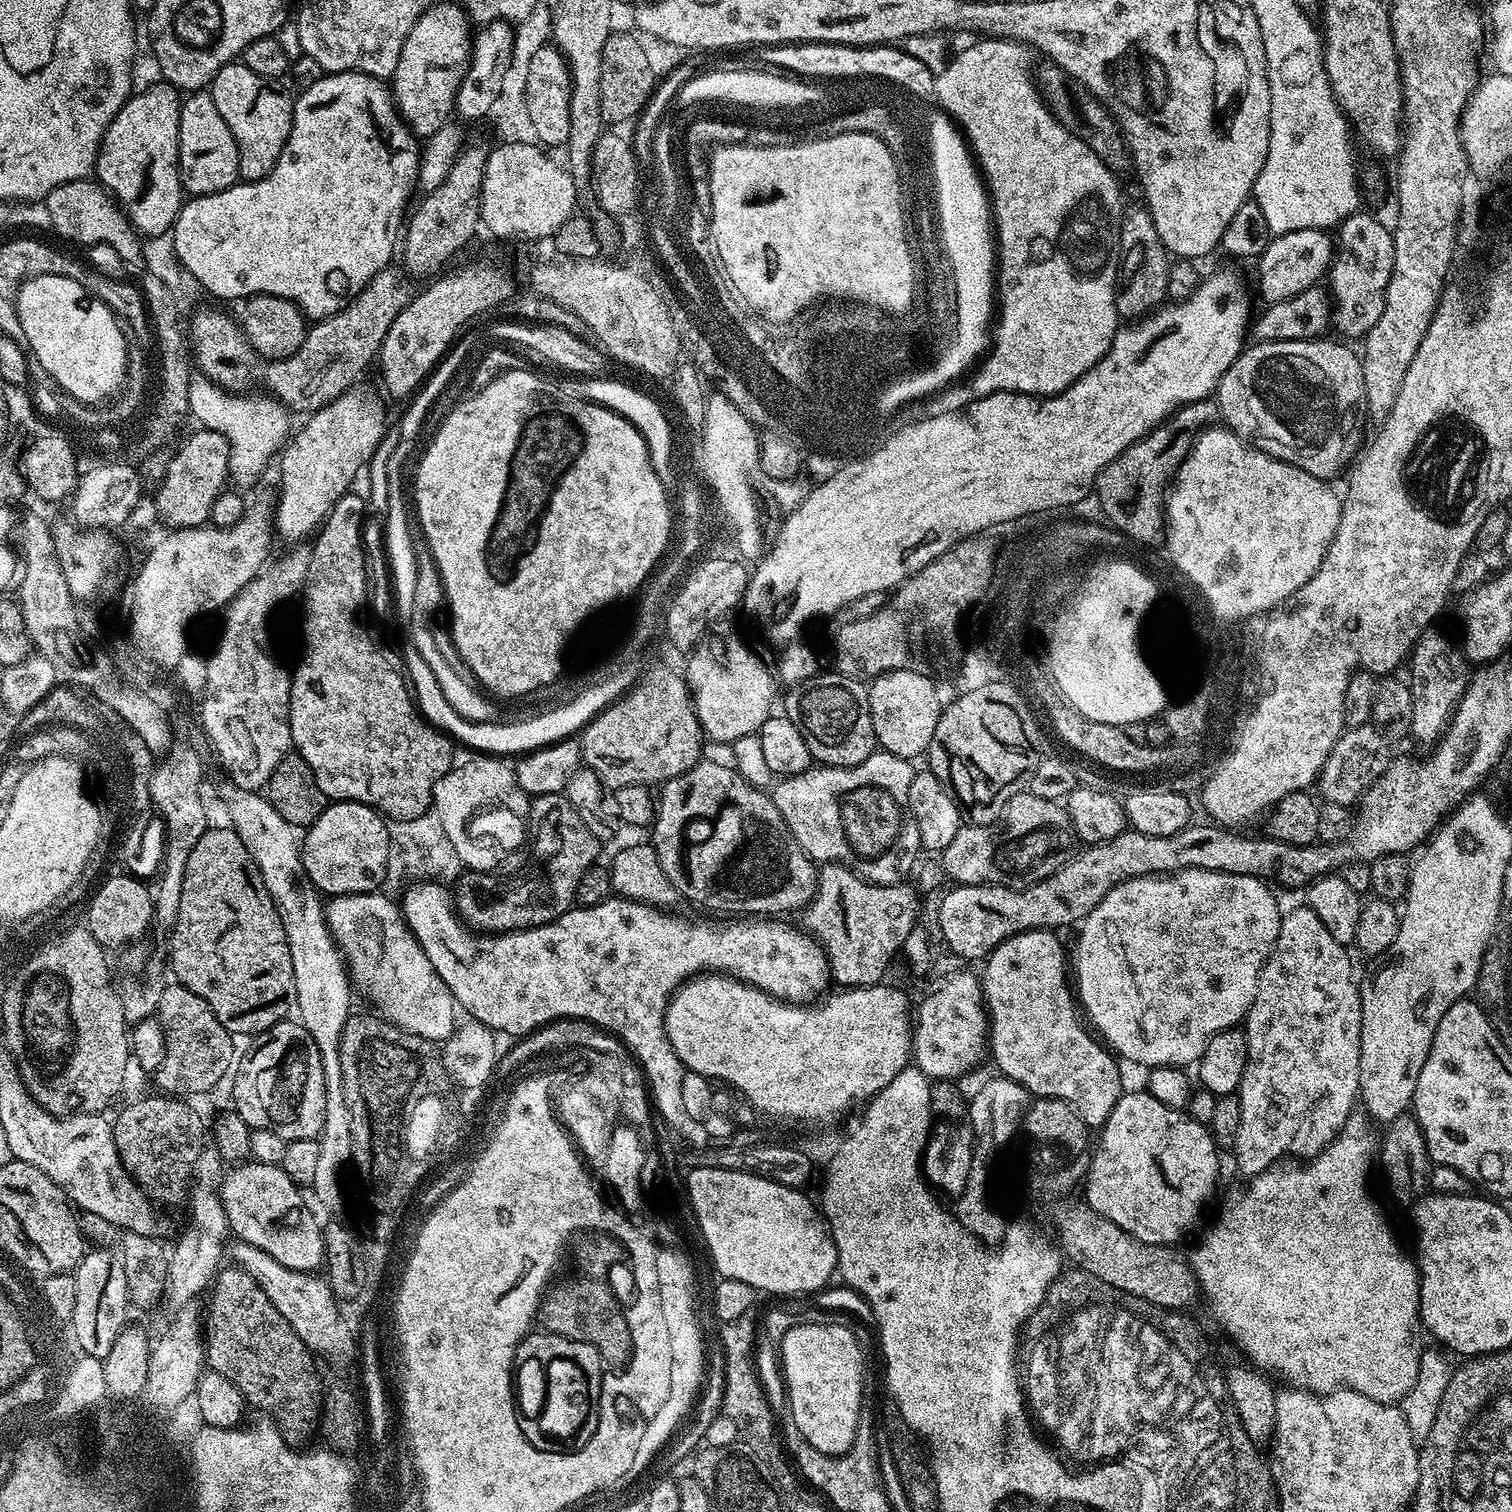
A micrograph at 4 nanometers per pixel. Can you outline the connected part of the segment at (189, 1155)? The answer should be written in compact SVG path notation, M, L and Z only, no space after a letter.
M155 1094L145 1100L136 1100L129 1108L124 1108L117 1114L112 1124L112 1137L116 1143L116 1153L120 1155L120 1162L124 1171L144 1189L157 1205L180 1204L189 1199L193 1184L192 1171L198 1162L200 1153L206 1148L204 1143L204 1124L200 1116L191 1108L191 1103L180 1098L173 1098L168 1094Z

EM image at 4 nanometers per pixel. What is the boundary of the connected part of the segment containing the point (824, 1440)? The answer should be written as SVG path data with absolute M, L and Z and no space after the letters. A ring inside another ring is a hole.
M801 1322L794 1325L785 1338L778 1344L778 1356L782 1361L783 1382L787 1387L787 1407L792 1410L792 1424L797 1428L799 1439L810 1442L810 1446L814 1446L814 1450L820 1450L822 1454L827 1456L841 1456L850 1450L850 1446L856 1437L856 1427L858 1426L858 1418L862 1411L860 1399L864 1396L864 1352L860 1349L860 1344L856 1341L856 1336L844 1324L807 1324Z

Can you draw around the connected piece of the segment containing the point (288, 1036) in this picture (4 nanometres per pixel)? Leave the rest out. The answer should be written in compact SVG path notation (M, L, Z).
M285 1018L259 1033L254 1043L252 1053L234 1068L234 1111L248 1123L249 1128L274 1130L274 1134L286 1141L317 1139L326 1114L326 1086L314 1040L303 1024Z

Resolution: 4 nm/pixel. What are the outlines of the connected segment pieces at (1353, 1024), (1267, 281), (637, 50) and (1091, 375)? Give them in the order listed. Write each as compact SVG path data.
M1307 906L1292 908L1283 913L1280 918L1280 929L1276 944L1268 956L1264 968L1260 972L1260 981L1256 987L1256 997L1250 1006L1246 1017L1246 1035L1248 1037L1248 1061L1244 1067L1244 1077L1238 1089L1242 1118L1238 1122L1238 1134L1234 1145L1236 1164L1244 1178L1251 1178L1267 1172L1282 1156L1289 1152L1292 1156L1311 1158L1317 1155L1327 1144L1336 1139L1340 1127L1348 1121L1357 1107L1360 1094L1360 990L1357 977L1352 977L1352 960L1348 957L1349 949L1343 944L1334 942L1334 934L1322 926L1322 918L1314 914L1314 910Z
M1318 228L1290 231L1284 235L1275 235L1266 250L1258 257L1258 290L1265 303L1290 299L1308 288L1315 287L1331 265L1335 253L1333 237L1327 231Z
M616 30L606 38L606 46L602 46L602 118L608 126L635 121L658 84L658 76L652 73L652 60L639 40L641 37L636 36Z
M1224 268L1213 276L1205 275L1200 285L1194 290L1190 298L1179 302L1168 302L1163 306L1149 312L1143 318L1135 322L1125 323L1117 331L1112 339L1112 345L1108 347L1108 353L1099 360L1082 378L1078 378L1065 392L1059 396L1026 396L1022 392L995 392L989 396L983 396L980 400L974 400L967 408L963 408L958 414L944 416L944 420L928 420L916 424L916 428L908 428L908 432L900 432L888 448L882 448L881 452L875 452L872 460L863 460L853 464L850 460L841 463L836 469L834 478L817 483L807 493L800 504L795 505L787 514L776 541L765 551L758 563L751 569L748 578L748 588L744 591L742 608L748 611L748 616L760 627L760 632L772 644L787 646L793 640L799 640L805 634L804 627L815 616L835 617L844 605L862 598L866 594L875 592L887 593L904 583L908 577L916 572L921 572L927 564L934 562L943 552L955 548L962 540L979 537L987 528L995 524L1008 524L1011 520L1020 520L1031 512L1048 512L1051 508L1068 508L1079 500L1093 495L1096 487L1096 477L1100 471L1118 458L1122 450L1126 450L1136 440L1140 440L1147 432L1152 432L1160 424L1163 424L1172 413L1187 404L1193 404L1199 400L1207 400L1215 393L1220 380L1230 370L1230 366L1237 360L1246 347L1244 335L1250 332L1250 316L1248 318L1248 292L1240 281L1240 276L1230 269Z

